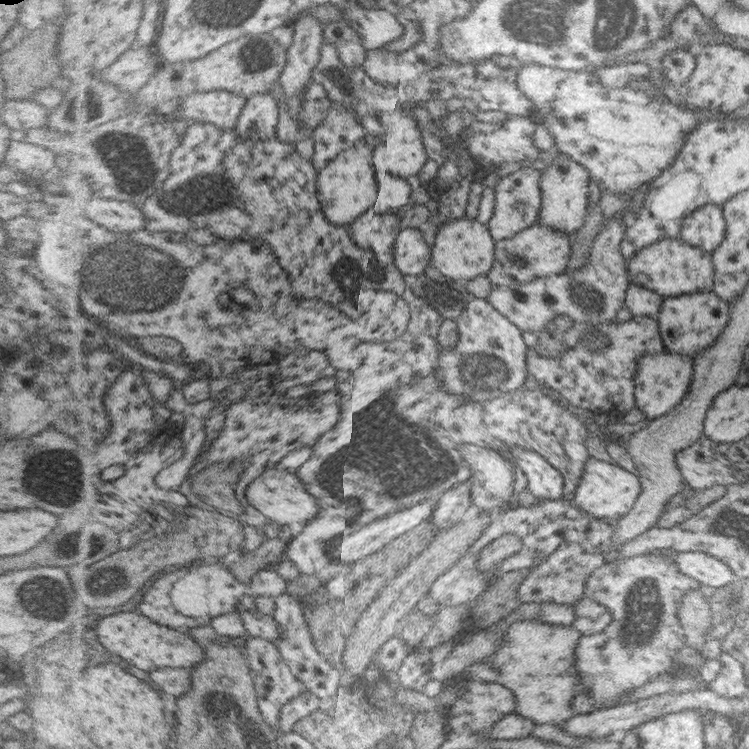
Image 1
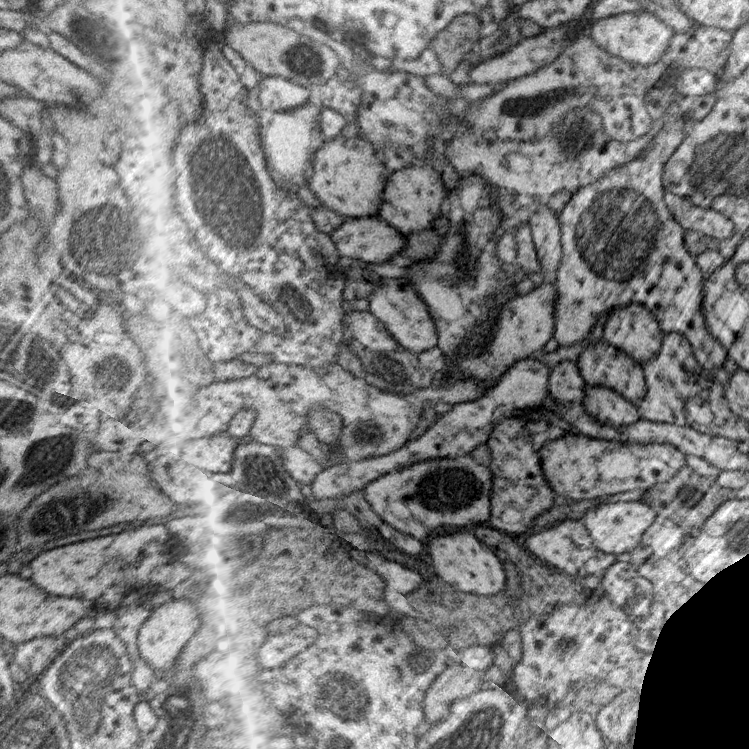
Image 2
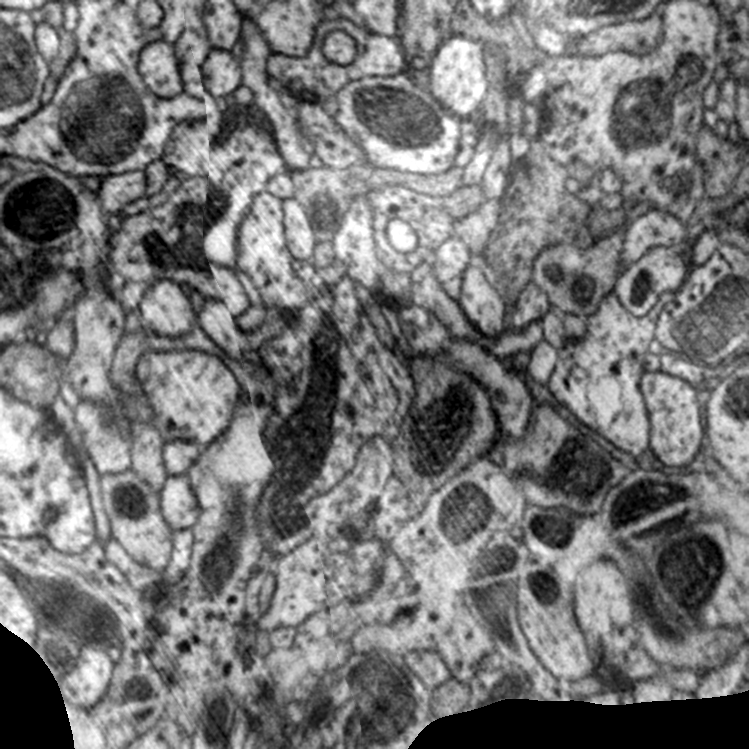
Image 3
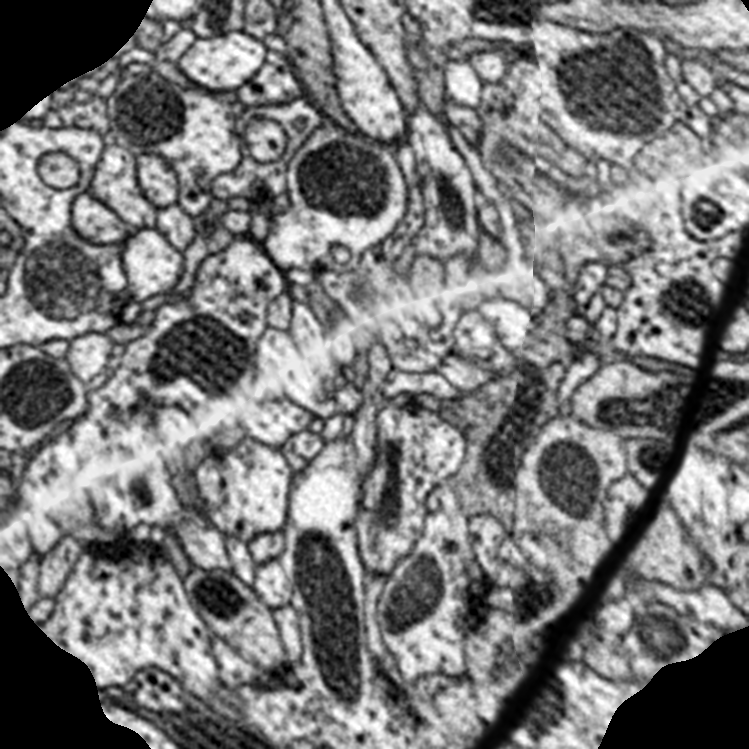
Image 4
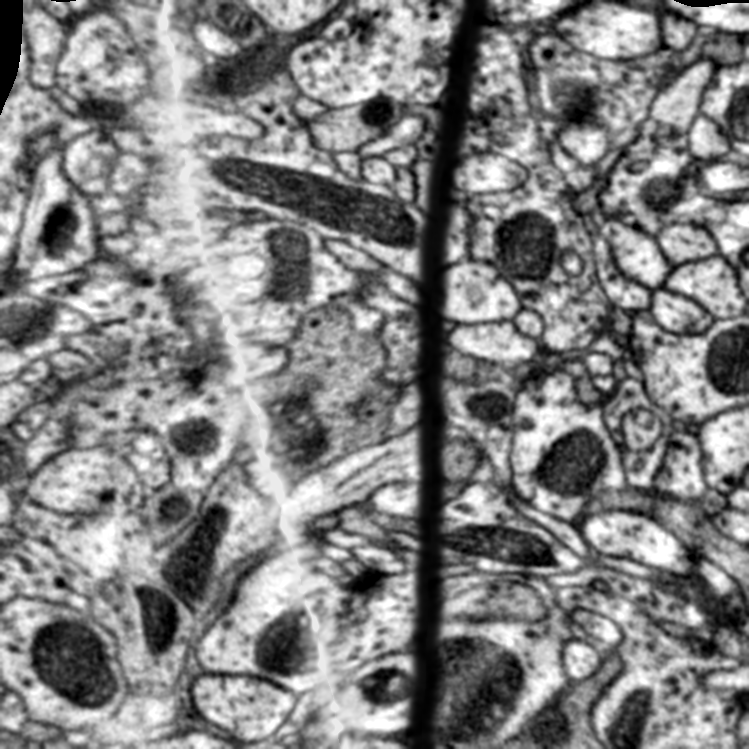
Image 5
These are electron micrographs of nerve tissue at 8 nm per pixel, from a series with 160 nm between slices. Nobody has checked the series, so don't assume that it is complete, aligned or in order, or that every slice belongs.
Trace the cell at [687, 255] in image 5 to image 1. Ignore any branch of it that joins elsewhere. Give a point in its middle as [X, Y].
[708, 228]

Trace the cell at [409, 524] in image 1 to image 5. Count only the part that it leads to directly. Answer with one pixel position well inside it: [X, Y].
[392, 693]

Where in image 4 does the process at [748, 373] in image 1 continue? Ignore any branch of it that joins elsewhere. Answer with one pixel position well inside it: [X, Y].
[148, 34]

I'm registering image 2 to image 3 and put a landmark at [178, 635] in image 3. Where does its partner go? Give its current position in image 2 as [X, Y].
[179, 23]

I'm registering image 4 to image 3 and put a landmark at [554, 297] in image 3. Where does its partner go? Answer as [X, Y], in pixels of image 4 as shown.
[613, 262]

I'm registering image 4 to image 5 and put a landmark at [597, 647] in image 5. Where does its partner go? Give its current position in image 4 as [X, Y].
[477, 64]

